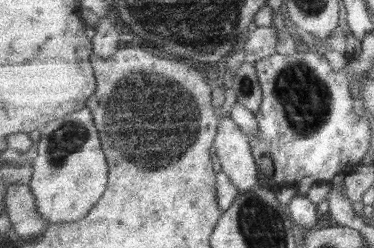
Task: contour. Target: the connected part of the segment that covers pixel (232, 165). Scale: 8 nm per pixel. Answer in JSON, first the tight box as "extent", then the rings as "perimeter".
{"extent":[214,115,260,193],"perimeter":[[[225,115],[220,120],[214,147],[223,172],[231,178],[240,193],[249,191],[260,183],[260,170],[250,136],[230,115]]]}

